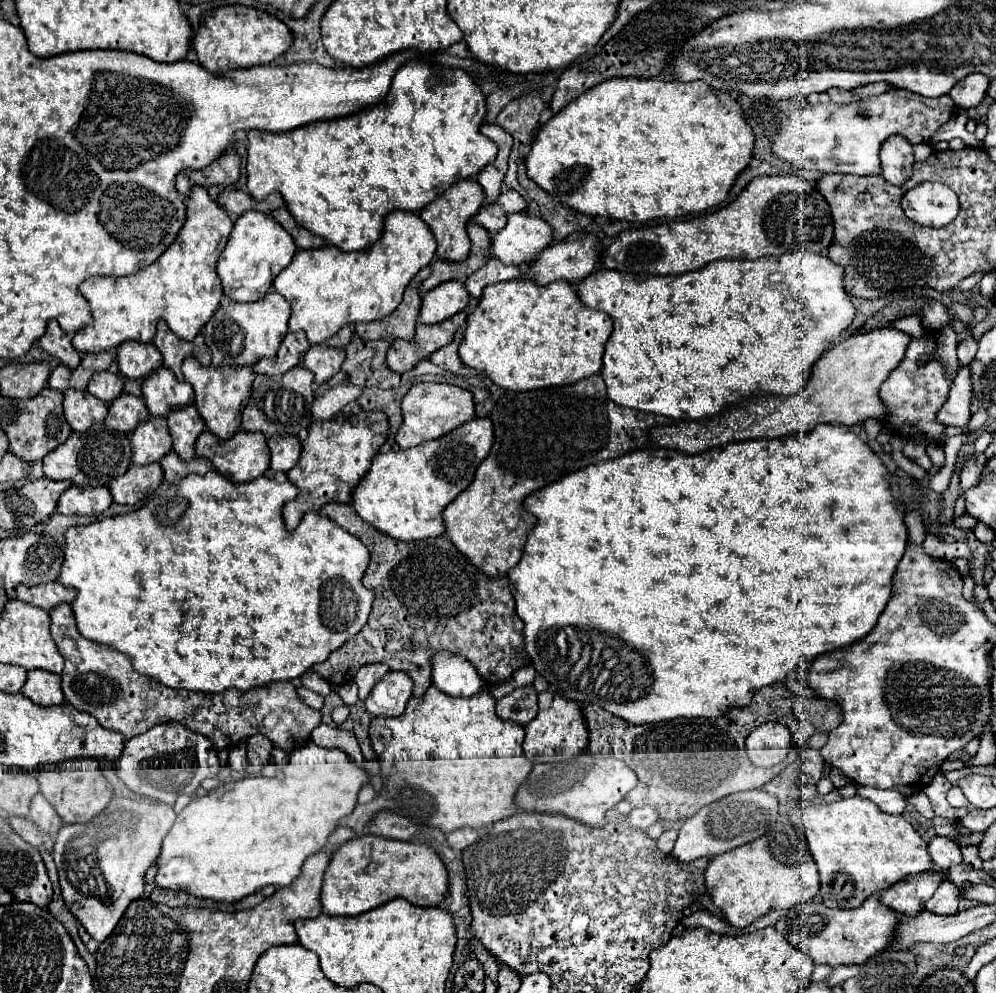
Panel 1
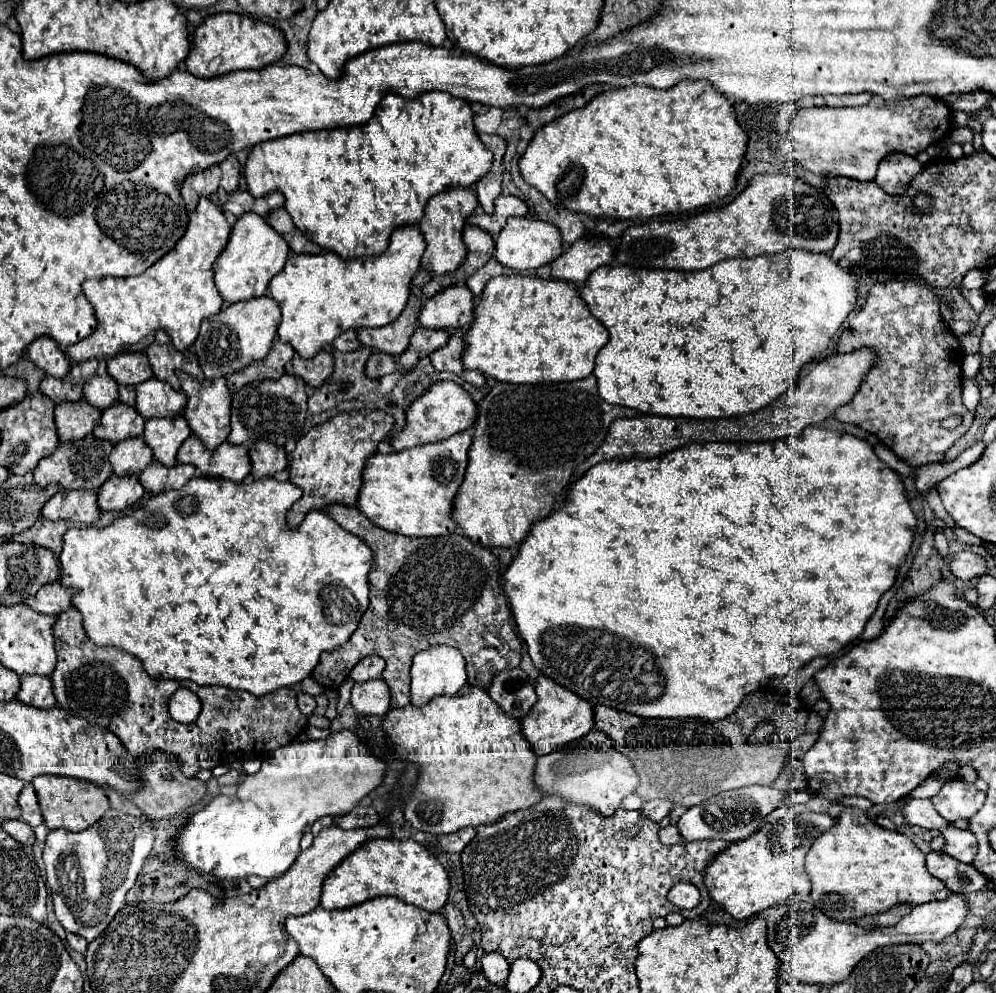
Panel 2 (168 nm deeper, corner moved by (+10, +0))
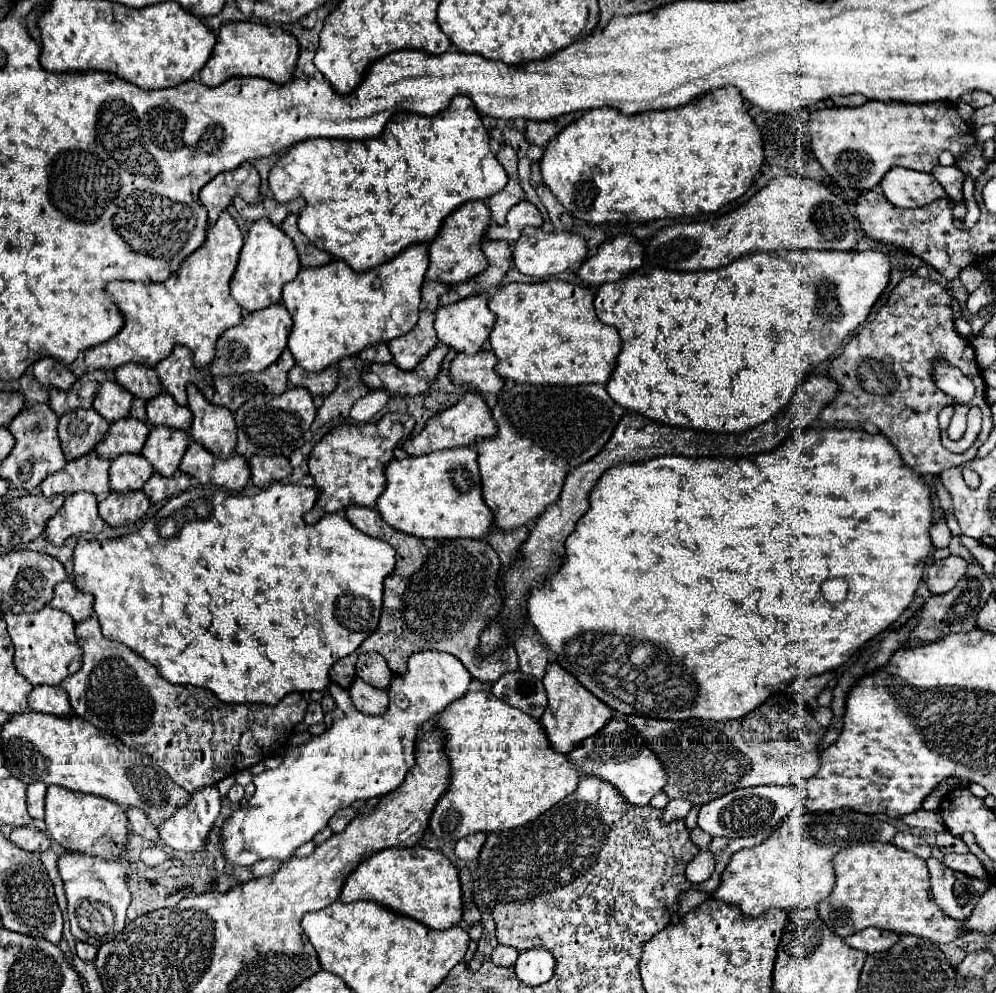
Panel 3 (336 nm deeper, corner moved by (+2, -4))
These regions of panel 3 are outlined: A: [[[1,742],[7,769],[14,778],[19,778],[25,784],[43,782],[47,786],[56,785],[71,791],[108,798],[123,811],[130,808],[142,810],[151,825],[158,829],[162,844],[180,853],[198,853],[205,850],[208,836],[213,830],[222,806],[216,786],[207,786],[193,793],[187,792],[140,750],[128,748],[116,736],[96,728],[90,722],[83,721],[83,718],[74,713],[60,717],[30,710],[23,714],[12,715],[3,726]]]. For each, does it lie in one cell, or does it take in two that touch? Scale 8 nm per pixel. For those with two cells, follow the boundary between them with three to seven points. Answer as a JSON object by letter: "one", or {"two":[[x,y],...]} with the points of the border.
{"A":{"two":[[191,793],[186,805],[179,807],[158,829]]}}

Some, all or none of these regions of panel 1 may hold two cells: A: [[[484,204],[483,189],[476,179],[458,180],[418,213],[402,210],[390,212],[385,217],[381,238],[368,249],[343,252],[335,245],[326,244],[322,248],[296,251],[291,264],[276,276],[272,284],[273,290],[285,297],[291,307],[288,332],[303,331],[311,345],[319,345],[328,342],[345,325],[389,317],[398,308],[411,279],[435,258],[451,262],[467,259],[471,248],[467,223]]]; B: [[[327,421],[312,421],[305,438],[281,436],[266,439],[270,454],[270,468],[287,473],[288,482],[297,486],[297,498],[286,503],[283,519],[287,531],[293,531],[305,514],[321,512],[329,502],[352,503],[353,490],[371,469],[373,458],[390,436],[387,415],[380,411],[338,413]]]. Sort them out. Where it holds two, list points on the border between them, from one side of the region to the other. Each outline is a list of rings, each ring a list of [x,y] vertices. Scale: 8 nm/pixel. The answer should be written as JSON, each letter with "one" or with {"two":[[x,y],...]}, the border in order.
{"A":{"two":[[418,213],[417,215],[433,234],[436,257]]},"B":{"two":[[303,440],[298,461],[285,472]]}}

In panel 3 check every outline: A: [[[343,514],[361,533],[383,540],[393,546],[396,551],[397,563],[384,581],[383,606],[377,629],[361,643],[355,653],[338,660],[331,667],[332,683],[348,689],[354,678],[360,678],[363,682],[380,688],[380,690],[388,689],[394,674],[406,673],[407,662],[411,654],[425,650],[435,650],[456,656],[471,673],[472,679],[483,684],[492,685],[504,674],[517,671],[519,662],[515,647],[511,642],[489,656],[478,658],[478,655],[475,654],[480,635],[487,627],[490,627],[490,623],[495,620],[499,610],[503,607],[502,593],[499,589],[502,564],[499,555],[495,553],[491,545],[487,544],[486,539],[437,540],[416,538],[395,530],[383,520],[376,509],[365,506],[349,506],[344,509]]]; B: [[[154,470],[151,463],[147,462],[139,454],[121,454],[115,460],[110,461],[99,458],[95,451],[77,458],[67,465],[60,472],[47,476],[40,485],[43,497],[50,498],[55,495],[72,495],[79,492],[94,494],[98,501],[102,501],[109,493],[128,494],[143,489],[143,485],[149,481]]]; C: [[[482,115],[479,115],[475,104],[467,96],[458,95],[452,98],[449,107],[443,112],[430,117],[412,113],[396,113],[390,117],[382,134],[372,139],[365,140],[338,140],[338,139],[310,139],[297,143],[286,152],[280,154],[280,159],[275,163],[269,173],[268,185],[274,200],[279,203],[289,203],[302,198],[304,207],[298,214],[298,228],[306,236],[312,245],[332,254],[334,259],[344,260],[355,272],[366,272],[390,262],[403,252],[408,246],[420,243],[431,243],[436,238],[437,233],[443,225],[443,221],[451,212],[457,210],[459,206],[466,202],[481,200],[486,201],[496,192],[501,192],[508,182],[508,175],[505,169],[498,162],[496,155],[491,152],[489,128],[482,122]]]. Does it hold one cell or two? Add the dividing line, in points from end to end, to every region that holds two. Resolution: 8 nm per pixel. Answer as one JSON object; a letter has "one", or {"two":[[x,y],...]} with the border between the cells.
{"A":{"two":[[394,673],[376,651],[369,651],[362,653],[354,663],[356,677]]},"B":{"two":[[111,461],[108,468],[110,492]]},"C":"one"}

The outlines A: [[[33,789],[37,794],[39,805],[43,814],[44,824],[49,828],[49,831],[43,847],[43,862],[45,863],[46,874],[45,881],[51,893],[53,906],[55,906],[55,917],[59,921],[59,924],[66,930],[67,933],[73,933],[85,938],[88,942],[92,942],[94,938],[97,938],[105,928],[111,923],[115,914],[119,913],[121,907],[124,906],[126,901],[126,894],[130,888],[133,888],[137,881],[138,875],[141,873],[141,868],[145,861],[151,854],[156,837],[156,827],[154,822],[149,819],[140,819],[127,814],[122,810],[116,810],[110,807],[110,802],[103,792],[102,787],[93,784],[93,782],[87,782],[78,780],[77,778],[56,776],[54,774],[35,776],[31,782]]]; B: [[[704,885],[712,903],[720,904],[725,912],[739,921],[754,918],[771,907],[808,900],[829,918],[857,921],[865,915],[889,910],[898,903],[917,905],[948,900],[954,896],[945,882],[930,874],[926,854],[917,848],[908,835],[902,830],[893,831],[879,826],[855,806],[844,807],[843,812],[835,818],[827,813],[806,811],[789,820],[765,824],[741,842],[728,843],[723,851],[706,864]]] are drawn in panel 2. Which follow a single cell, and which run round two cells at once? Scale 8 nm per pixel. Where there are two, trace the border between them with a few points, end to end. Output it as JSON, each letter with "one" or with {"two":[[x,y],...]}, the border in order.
{"A":{"two":[[109,806],[98,820],[85,829],[70,831],[63,827],[56,827],[50,831]]},"B":{"two":[[834,818],[833,823],[811,843],[806,851],[804,870],[810,883],[809,899]]}}

